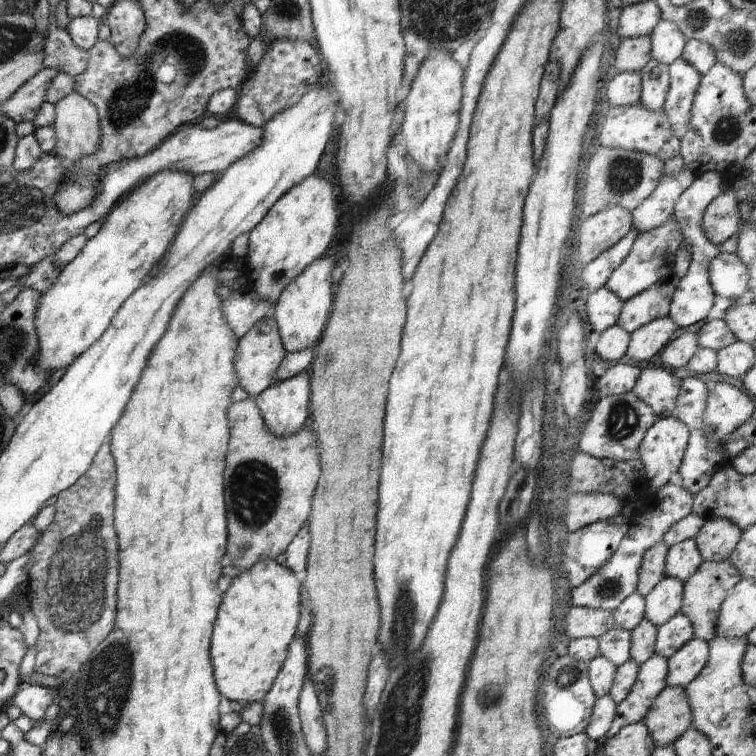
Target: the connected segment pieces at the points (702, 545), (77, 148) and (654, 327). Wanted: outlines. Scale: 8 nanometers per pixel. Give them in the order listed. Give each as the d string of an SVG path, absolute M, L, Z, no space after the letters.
M726 518L705 521L695 536L704 561L720 562L729 559L732 550L740 542L742 531Z
M76 92L61 99L55 106L55 129L57 144L54 153L67 163L82 161L82 158L96 155L98 152L101 127L97 109L86 98Z
M669 317L639 327L630 336L626 357L636 362L656 360L660 352L668 347L678 329Z

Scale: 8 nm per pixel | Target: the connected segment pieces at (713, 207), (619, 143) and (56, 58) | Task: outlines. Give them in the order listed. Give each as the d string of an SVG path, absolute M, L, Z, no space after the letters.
M730 188L722 193L706 208L703 219L705 236L720 246L734 234L739 233L743 216L740 204Z
M640 102L631 106L610 107L608 114L600 118L600 126L599 140L603 147L647 153L660 158L663 164L681 154L681 140L672 133L664 109L649 110Z
M50 26L43 42L45 69L58 68L59 72L71 72L76 76L86 71L88 62L88 51L78 49L66 29Z

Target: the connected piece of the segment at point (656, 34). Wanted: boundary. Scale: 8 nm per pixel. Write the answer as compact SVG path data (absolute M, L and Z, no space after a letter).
M671 21L656 24L649 35L651 41L651 59L670 65L682 57L687 39Z

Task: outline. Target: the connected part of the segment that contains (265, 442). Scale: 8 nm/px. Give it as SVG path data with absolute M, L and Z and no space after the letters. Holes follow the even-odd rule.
M252 399L234 401L227 411L230 426L230 444L226 456L226 472L224 472L224 500L228 512L228 546L226 552L232 558L234 566L250 569L263 559L276 559L285 554L290 542L298 534L302 524L310 514L312 496L316 490L316 482L320 478L318 466L318 450L316 438L310 426L304 426L297 434L283 438L273 436L263 422L258 406ZM238 512L246 512L248 520L242 520Z

